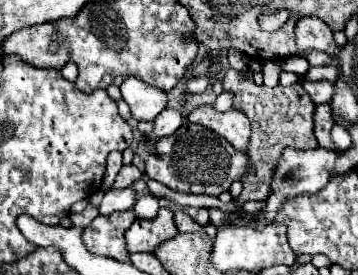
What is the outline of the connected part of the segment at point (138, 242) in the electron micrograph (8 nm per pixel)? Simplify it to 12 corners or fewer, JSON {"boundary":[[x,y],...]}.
{"boundary":[[171,209],[137,219],[125,233],[129,253],[155,251],[177,235]]}

